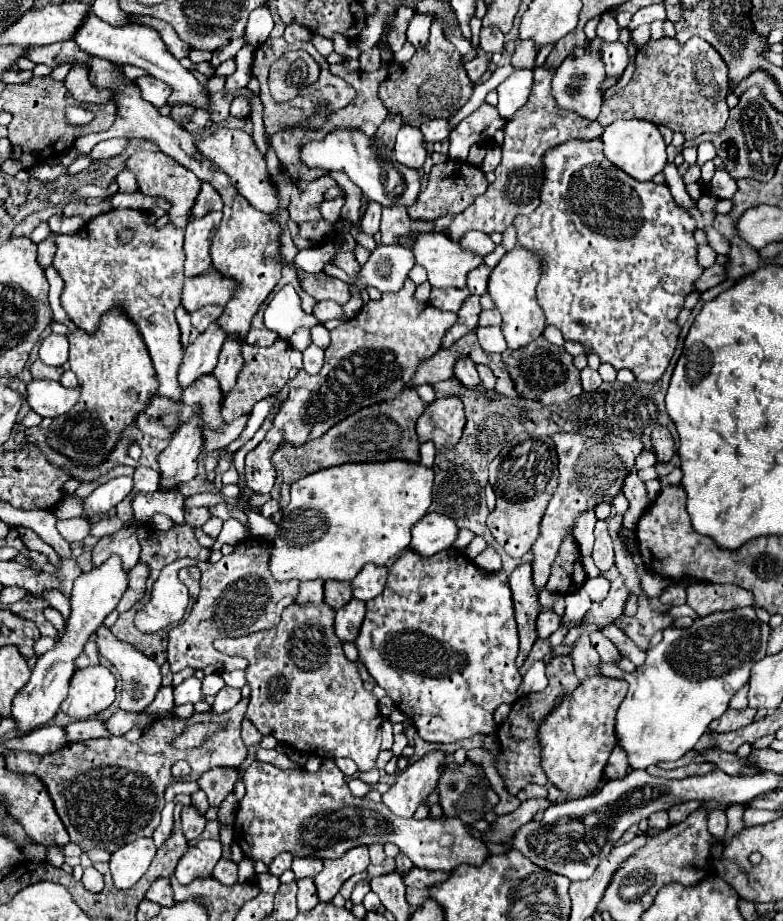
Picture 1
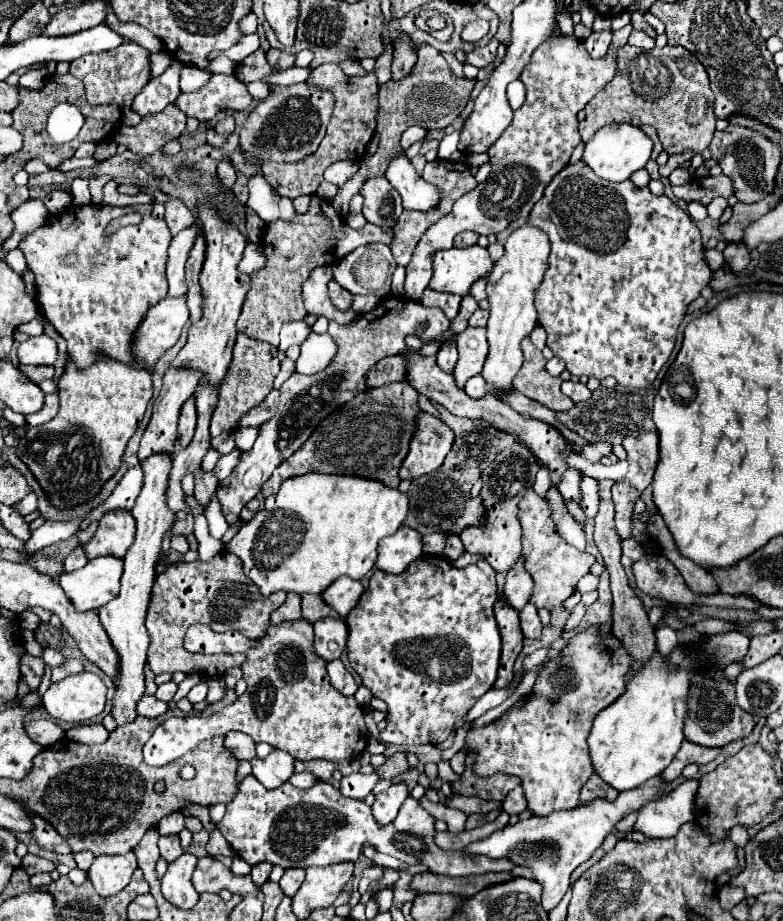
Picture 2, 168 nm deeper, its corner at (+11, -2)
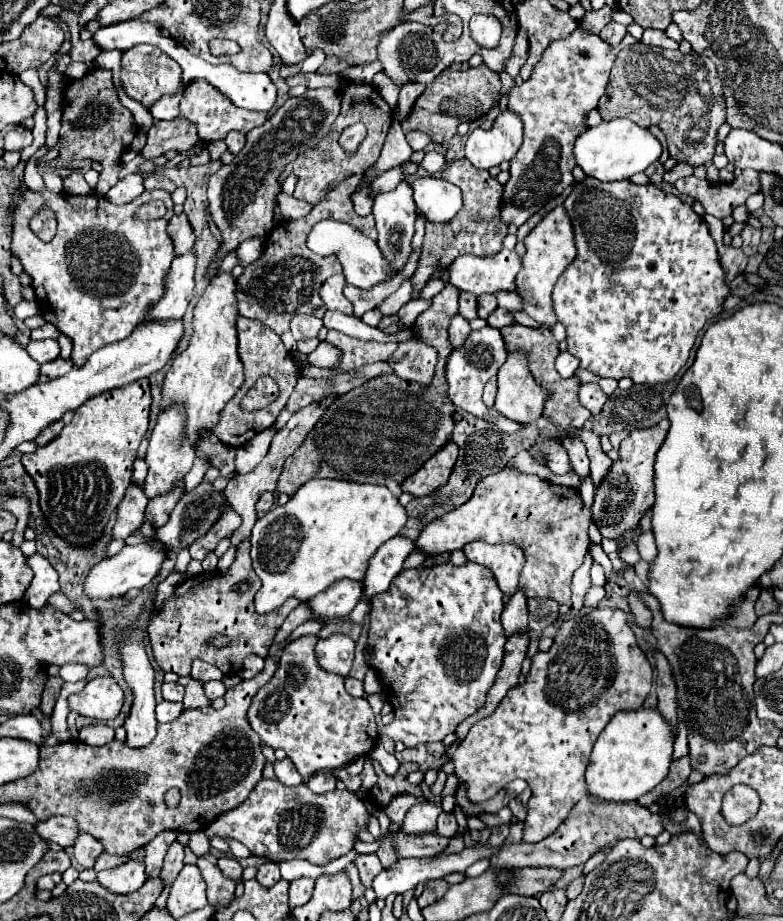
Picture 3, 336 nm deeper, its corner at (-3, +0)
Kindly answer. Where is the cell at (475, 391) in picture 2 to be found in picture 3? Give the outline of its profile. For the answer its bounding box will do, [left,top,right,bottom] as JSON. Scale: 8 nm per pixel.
[483,377,497,407]

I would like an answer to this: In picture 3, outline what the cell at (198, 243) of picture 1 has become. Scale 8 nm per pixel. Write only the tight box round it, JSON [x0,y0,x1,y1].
[147,249,195,319]

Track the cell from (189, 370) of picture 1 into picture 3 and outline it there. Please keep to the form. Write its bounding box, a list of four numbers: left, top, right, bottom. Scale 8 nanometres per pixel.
[143,403,195,499]

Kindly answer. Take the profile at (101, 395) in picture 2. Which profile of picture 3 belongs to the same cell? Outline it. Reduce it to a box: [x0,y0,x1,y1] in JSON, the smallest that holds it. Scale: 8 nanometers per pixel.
[21,379,151,543]

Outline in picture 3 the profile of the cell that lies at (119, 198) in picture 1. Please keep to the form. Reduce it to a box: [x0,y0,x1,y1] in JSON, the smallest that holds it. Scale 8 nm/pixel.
[167,213,195,255]

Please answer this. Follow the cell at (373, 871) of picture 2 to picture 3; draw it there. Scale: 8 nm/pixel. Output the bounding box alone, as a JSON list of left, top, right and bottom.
[355,853,383,887]

